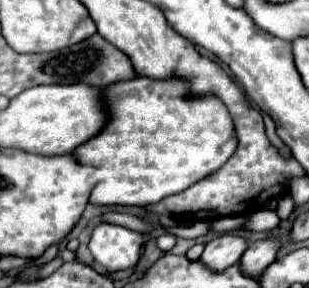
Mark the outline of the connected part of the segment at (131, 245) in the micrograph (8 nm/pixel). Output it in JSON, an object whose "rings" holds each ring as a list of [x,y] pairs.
{"rings":[[[99,224],[93,230],[89,250],[107,270],[127,270],[137,264],[143,246],[143,234],[115,224]]]}

